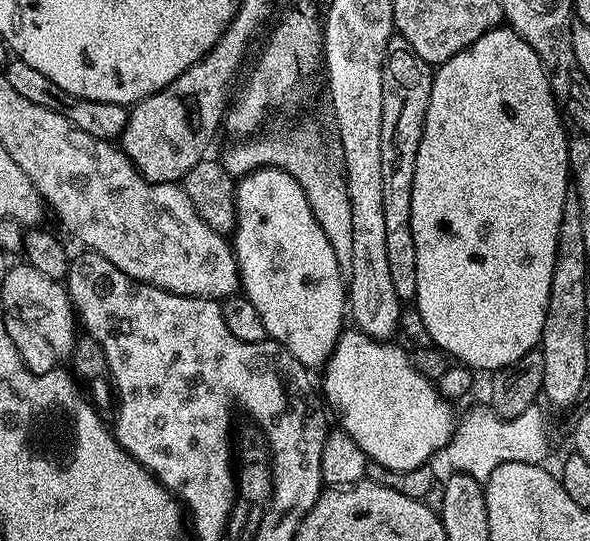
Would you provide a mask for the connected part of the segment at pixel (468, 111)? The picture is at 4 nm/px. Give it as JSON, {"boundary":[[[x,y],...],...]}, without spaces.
{"boundary":[[[509,25],[493,27],[484,33],[484,37],[468,45],[468,49],[456,53],[456,57],[434,71],[432,97],[428,97],[426,124],[420,137],[420,149],[416,153],[416,173],[412,181],[410,228],[416,249],[416,293],[413,302],[424,321],[431,344],[446,352],[451,360],[478,373],[493,373],[501,367],[519,363],[529,351],[541,344],[548,293],[552,289],[552,265],[556,265],[556,237],[560,233],[560,217],[564,213],[564,201],[571,183],[570,145],[562,125],[562,115],[554,103],[550,76],[524,37],[517,35]]]}

